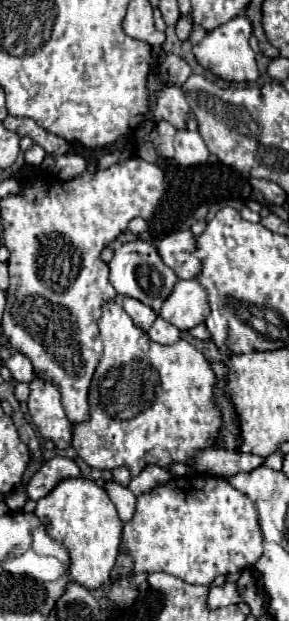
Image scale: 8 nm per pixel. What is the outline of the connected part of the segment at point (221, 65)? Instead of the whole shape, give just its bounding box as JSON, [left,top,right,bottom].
[192,16,258,82]

